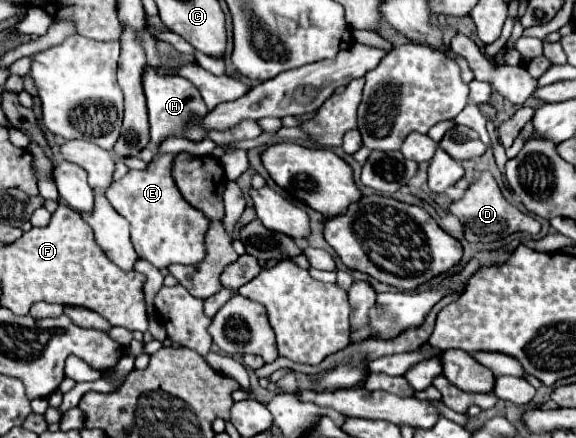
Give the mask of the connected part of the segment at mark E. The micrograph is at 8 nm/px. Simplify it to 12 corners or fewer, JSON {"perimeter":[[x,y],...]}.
{"perimeter":[[174,153],[106,191],[138,257],[196,265],[210,221],[182,199]]}

